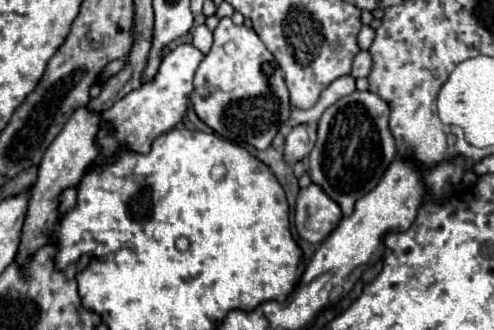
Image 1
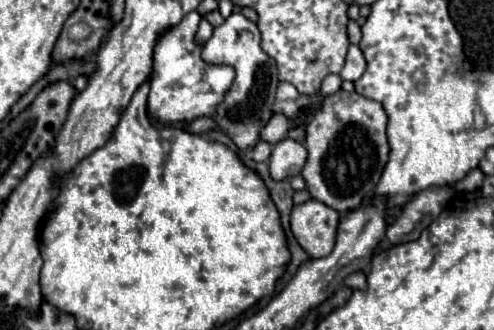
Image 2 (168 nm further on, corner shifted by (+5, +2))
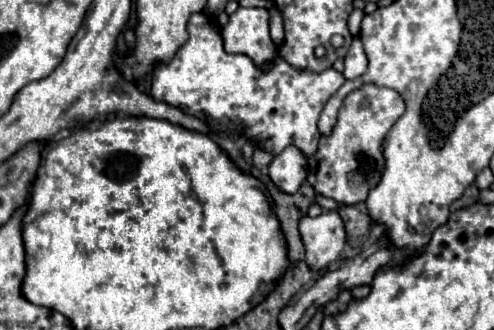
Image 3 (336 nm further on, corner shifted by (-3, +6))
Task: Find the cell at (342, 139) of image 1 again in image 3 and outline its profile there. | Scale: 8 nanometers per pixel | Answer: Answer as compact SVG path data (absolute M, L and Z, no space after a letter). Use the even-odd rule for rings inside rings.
M364 84L350 92L338 112L336 126L330 134L320 138L318 150L308 158L308 182L314 190L346 206L364 202L384 172L382 142L402 114L404 100L396 90Z

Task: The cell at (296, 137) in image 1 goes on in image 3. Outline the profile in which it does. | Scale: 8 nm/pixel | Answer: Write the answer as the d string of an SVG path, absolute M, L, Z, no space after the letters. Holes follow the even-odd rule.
M288 146L278 156L274 156L268 174L282 192L292 194L306 180L306 170L306 156L296 146Z

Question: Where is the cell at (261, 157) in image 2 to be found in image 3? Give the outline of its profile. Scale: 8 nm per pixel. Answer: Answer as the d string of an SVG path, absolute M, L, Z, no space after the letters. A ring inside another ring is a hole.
M256 148L256 150L254 150L254 156L252 156L252 162L254 162L256 168L266 168L272 158L274 158L272 152L266 152L266 150L262 150L262 148Z

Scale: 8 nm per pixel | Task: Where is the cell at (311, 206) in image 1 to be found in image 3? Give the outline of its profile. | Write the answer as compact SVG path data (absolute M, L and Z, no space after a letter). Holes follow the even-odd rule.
M338 210L300 220L300 236L306 246L306 262L312 270L324 270L336 262L346 244L346 230Z

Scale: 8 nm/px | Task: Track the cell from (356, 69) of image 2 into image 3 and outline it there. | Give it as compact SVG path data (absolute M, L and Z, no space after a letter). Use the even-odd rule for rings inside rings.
M356 36L354 42L352 42L352 46L350 46L350 50L348 50L348 54L346 54L344 76L346 76L348 80L358 78L358 76L362 76L362 74L366 72L366 68L368 68L368 58L366 58L366 52L364 52L364 48L362 48L360 38Z

